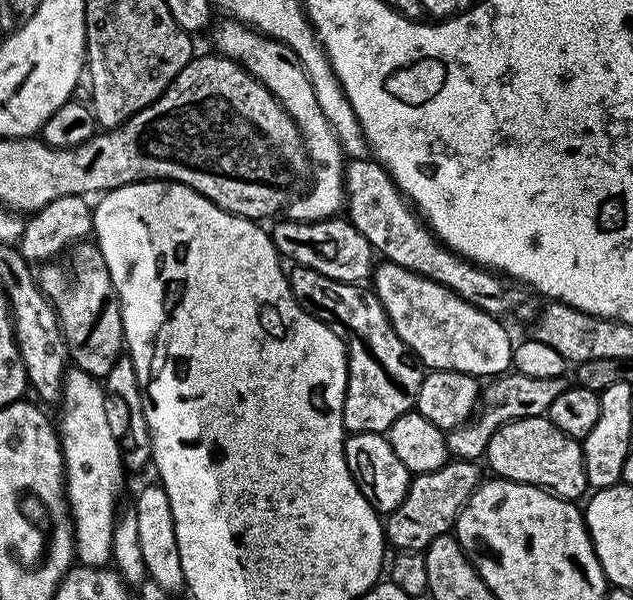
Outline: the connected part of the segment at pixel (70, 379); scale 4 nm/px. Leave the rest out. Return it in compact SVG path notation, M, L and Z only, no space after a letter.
M77 368L67 369L62 375L62 396L57 407L56 429L62 443L62 469L64 471L64 497L68 503L68 514L72 519L72 541L77 561L84 566L104 566L111 561L110 549L114 535L114 520L118 493L122 490L122 477L128 474L122 465L120 448L112 428L108 428L108 415L104 412L106 391L99 379Z

